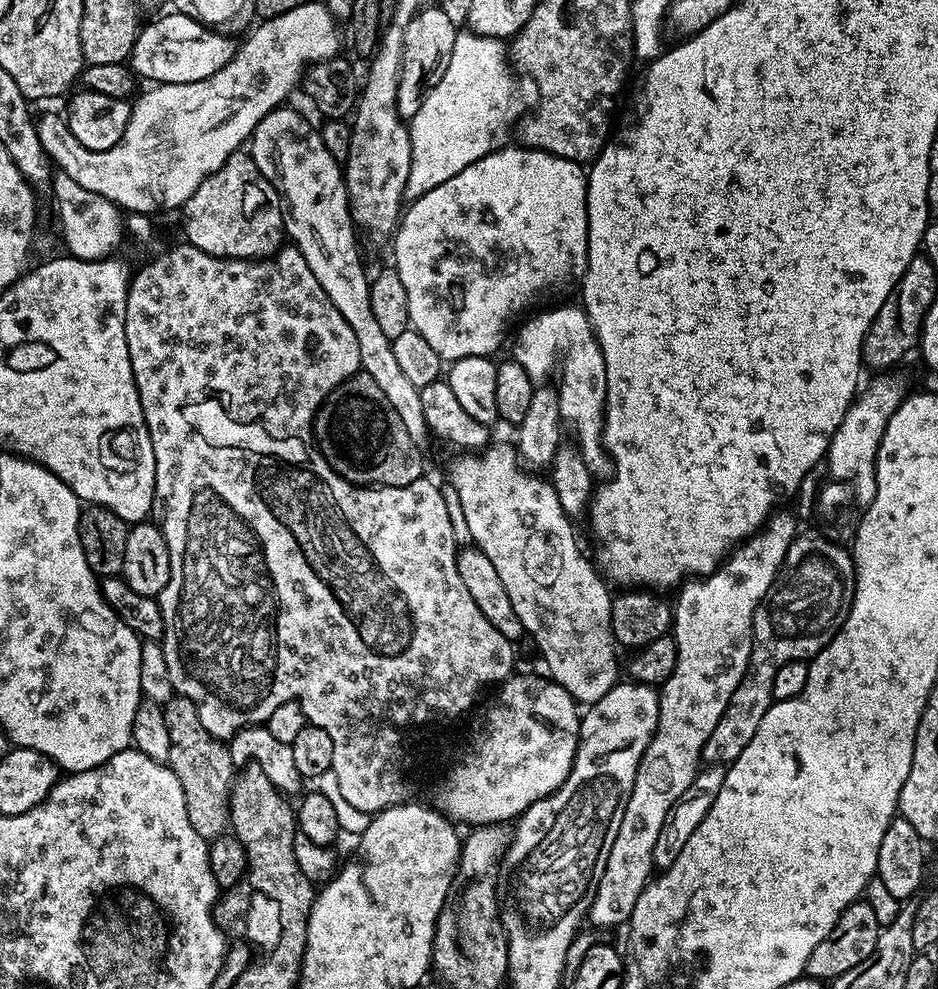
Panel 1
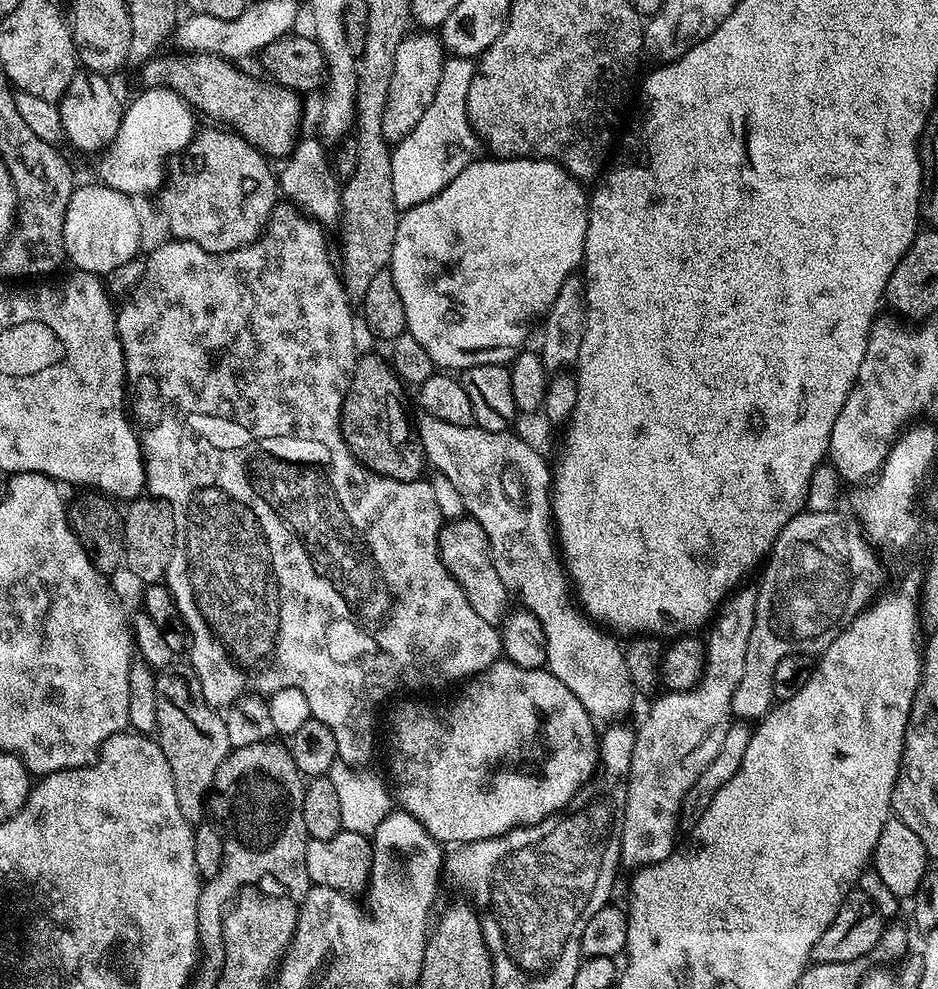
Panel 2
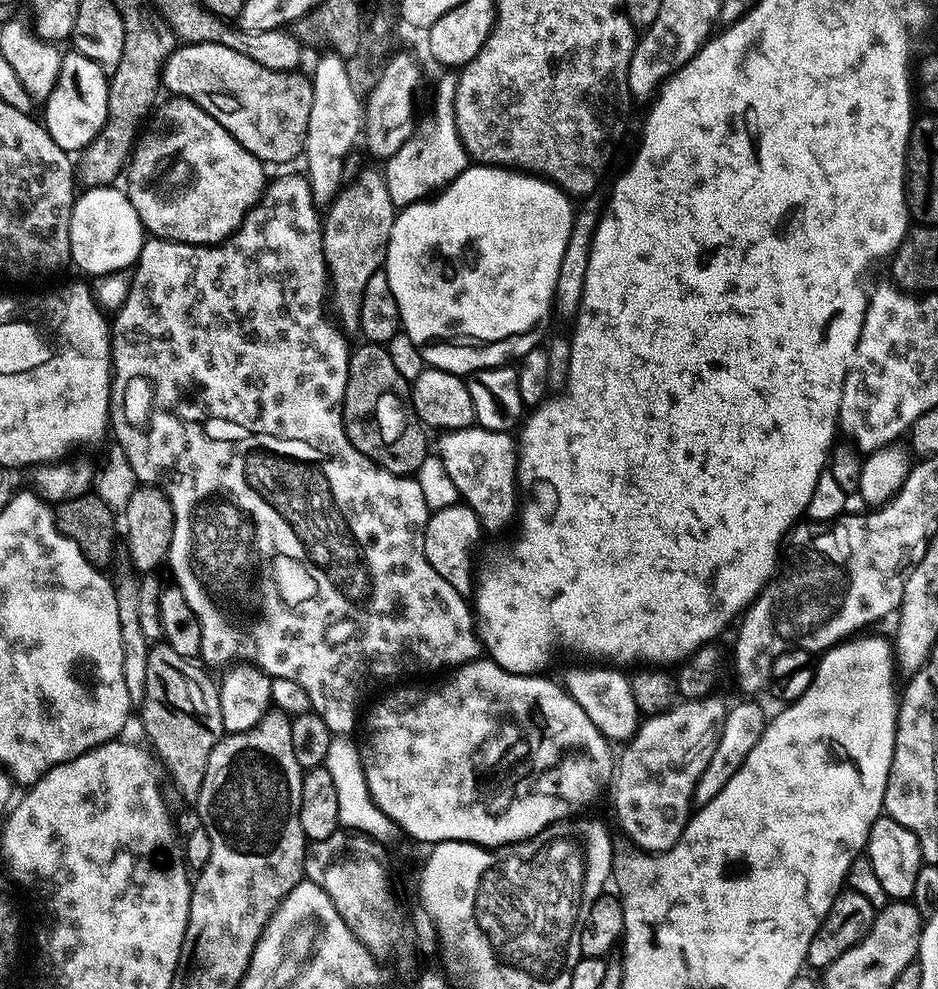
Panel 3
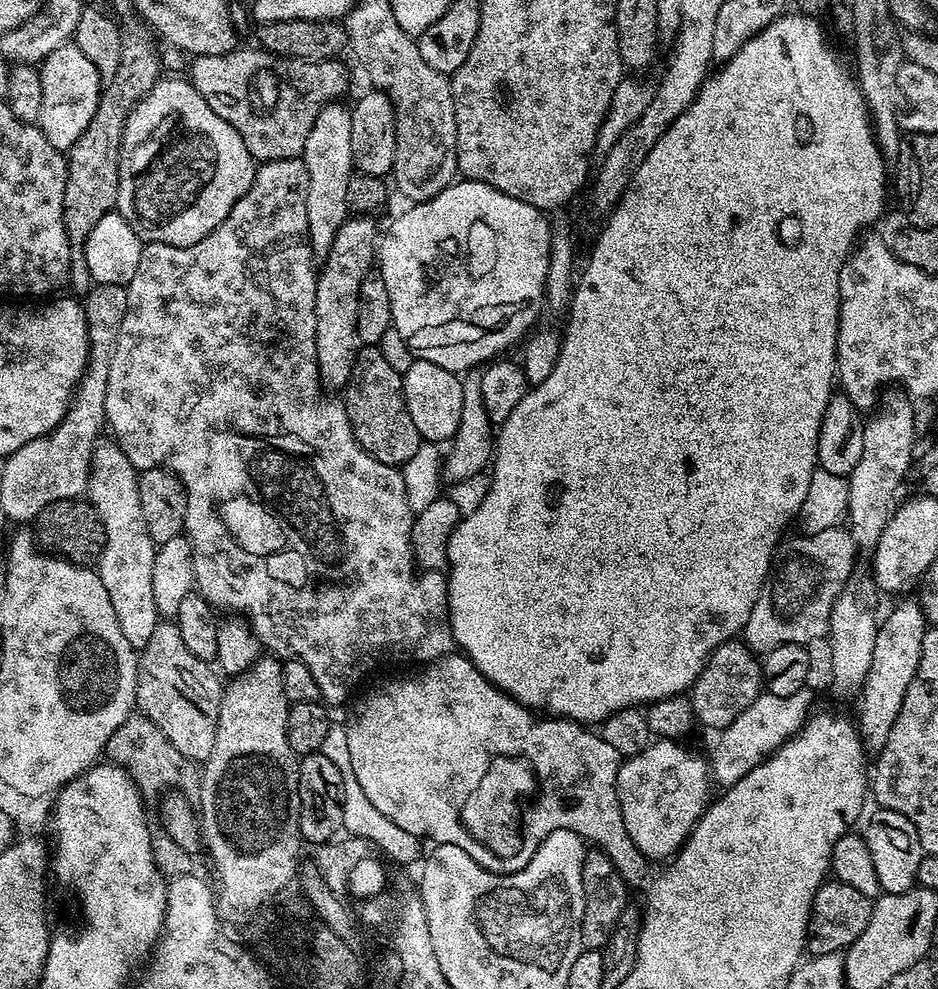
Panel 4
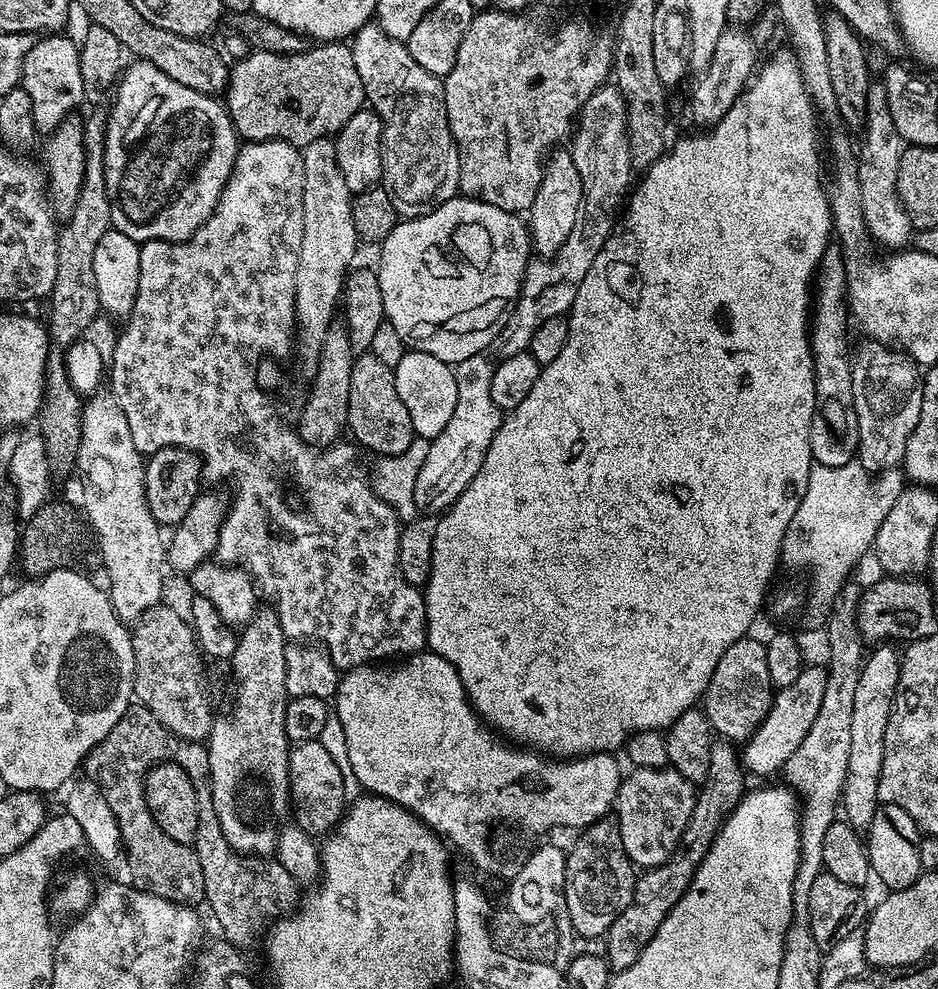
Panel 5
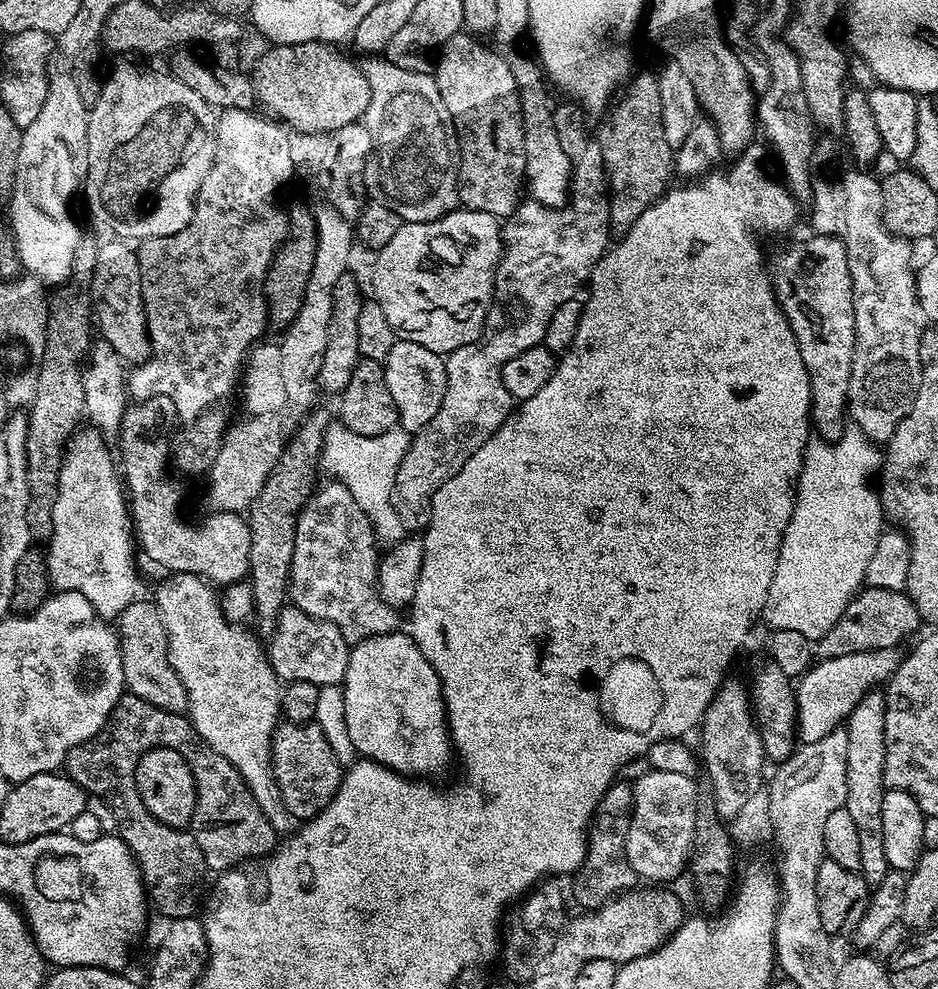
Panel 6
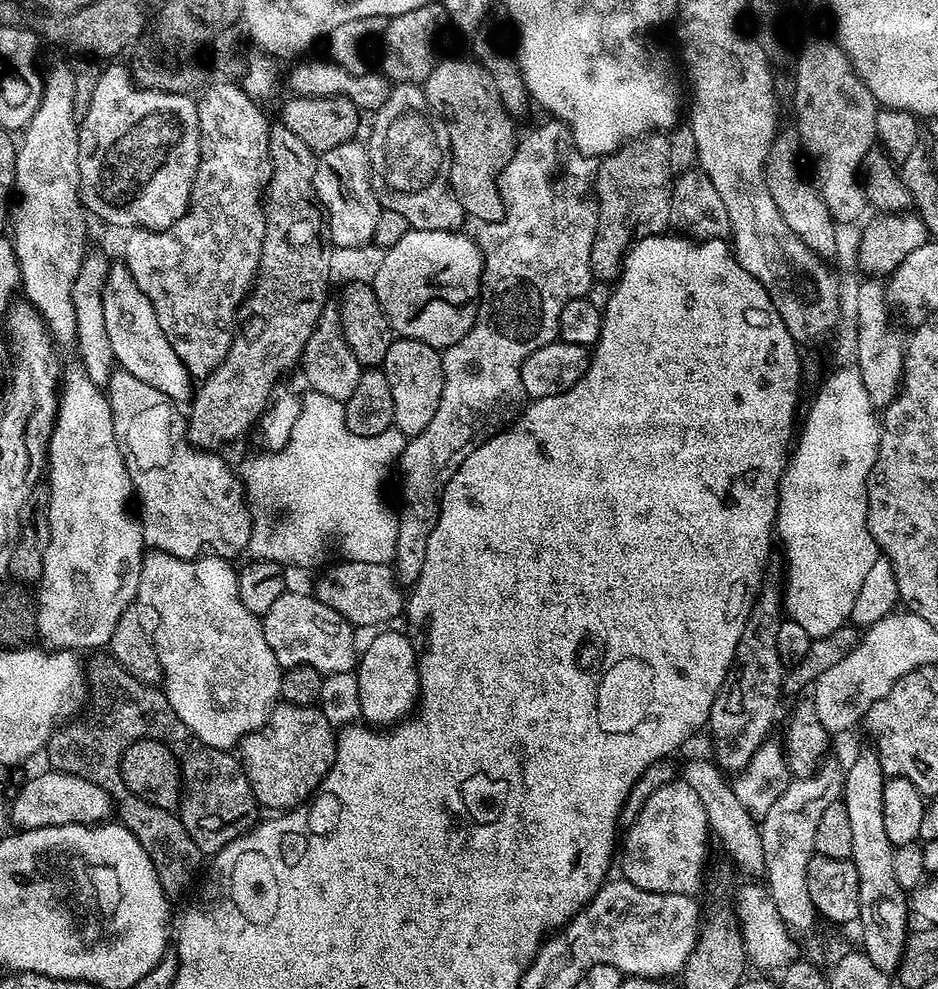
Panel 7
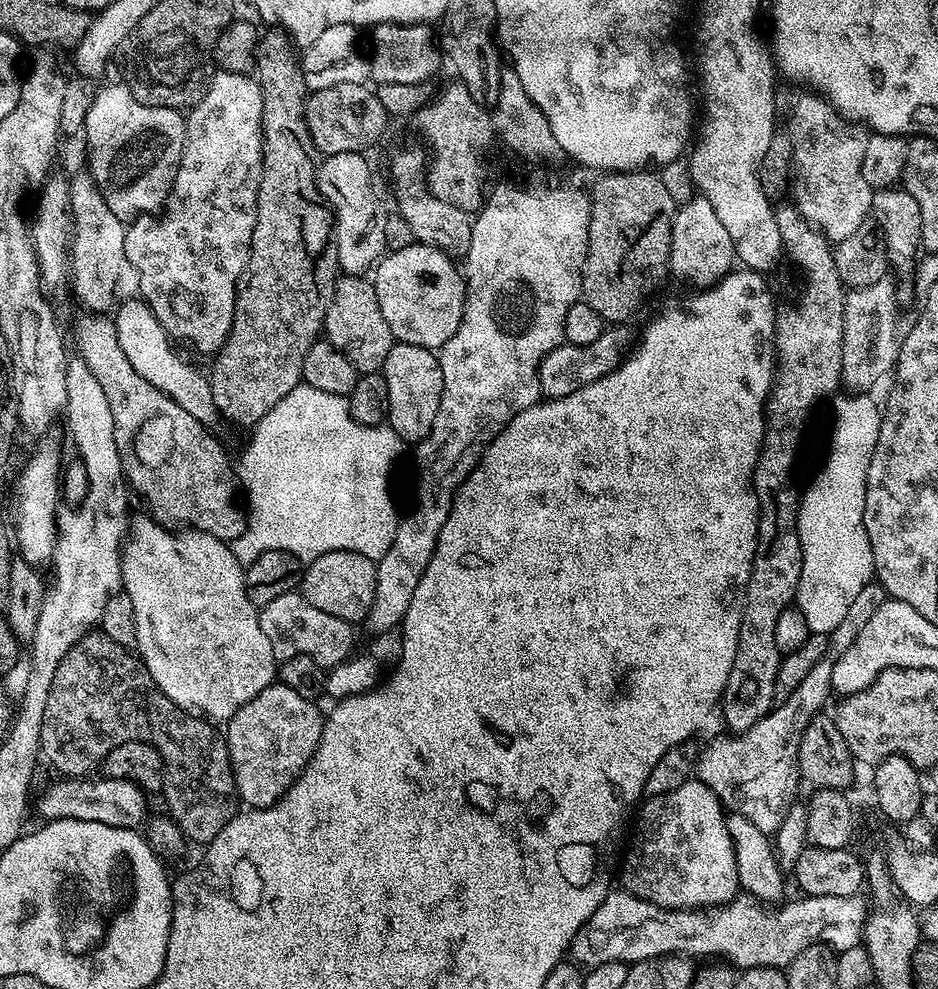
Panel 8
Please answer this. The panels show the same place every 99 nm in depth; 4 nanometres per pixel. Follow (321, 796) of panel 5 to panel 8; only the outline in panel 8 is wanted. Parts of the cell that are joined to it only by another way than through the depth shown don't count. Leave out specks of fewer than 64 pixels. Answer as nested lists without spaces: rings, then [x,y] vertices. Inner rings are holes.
[[[273,682],[227,721],[228,753],[234,770],[236,795],[249,809],[269,808],[290,790],[310,762],[324,729],[325,713],[315,700],[302,698],[290,686]]]

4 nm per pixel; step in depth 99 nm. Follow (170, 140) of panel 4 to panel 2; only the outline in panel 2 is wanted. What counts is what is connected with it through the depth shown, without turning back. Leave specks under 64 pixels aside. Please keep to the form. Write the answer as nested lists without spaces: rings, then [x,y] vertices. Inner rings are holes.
[[[197,131],[191,144],[179,157],[180,164],[171,165],[170,175],[158,196],[171,235],[178,240],[193,240],[207,252],[229,252],[252,244],[267,229],[272,209],[278,203],[278,180],[274,168],[268,165],[271,163],[235,131],[220,131],[224,132]]]

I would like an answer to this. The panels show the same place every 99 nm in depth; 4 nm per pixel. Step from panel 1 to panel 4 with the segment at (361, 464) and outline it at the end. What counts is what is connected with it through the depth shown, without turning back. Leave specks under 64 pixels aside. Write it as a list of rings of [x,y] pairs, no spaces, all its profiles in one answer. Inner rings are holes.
[[[379,346],[361,347],[348,385],[342,390],[342,403],[356,441],[378,462],[402,466],[418,454],[422,441],[418,426],[410,419],[410,410],[406,410],[403,375],[386,362]]]

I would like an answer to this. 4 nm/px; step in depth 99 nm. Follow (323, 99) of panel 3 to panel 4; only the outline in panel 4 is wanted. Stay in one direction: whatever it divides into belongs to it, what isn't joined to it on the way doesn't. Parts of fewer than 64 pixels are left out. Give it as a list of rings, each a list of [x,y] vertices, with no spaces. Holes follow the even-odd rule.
[[[340,102],[327,104],[318,114],[318,118],[314,118],[314,126],[306,138],[302,157],[308,171],[308,193],[306,194],[308,237],[312,243],[313,257],[316,258],[324,258],[328,255],[330,246],[334,242],[334,236],[338,234],[338,230],[350,216],[350,209],[346,200],[346,188],[354,173],[352,151],[350,150],[350,118],[352,113],[347,107],[343,108],[342,105],[343,103]]]

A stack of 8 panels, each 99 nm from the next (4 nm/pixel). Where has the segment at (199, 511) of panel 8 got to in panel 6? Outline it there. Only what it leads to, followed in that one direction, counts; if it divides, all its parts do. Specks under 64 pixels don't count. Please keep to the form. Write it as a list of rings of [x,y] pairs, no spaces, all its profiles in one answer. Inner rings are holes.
[[[155,399],[142,400],[139,402],[129,403],[124,409],[124,417],[120,423],[120,434],[118,437],[118,443],[120,443],[120,456],[118,452],[118,460],[122,465],[122,480],[126,485],[127,495],[130,497],[130,515],[132,518],[132,527],[134,529],[135,539],[138,541],[138,548],[145,552],[154,563],[160,568],[169,568],[169,573],[175,574],[177,572],[186,572],[188,574],[194,574],[195,576],[201,576],[203,580],[207,580],[209,584],[213,586],[223,586],[225,584],[233,584],[235,580],[245,579],[249,575],[248,571],[248,559],[250,558],[250,530],[248,529],[248,521],[243,515],[235,512],[218,512],[213,511],[212,516],[205,518],[201,524],[187,524],[184,521],[184,516],[180,513],[180,503],[184,500],[184,492],[180,489],[180,484],[176,480],[171,480],[168,477],[170,473],[170,444],[167,439],[163,440],[162,437],[156,433],[156,427],[160,424],[160,412],[156,409],[157,401]]]

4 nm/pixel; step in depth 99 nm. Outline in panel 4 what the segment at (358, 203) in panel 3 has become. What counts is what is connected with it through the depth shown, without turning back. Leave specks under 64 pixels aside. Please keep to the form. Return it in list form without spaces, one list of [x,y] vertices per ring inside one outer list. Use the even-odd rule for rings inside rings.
[[[356,214],[345,220],[334,236],[328,255],[323,259],[316,277],[314,326],[316,327],[316,357],[323,387],[343,390],[354,370],[354,358],[362,347],[358,338],[358,302],[362,282],[373,271],[378,256],[378,232],[374,219]]]

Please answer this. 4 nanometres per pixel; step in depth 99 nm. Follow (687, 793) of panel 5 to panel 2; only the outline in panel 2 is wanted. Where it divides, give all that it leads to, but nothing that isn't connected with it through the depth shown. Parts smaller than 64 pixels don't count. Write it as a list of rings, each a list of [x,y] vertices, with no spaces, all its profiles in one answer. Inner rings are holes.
[[[741,586],[720,605],[718,611],[715,613],[714,619],[711,621],[710,627],[707,629],[708,642],[703,645],[704,647],[704,673],[696,687],[686,690],[685,692],[669,692],[665,691],[664,696],[657,695],[656,701],[652,704],[652,709],[648,712],[648,717],[641,722],[640,728],[635,729],[636,741],[634,742],[634,754],[630,758],[630,770],[626,777],[626,791],[622,797],[624,803],[624,816],[622,812],[622,823],[619,825],[618,831],[620,834],[620,864],[623,867],[628,867],[628,870],[635,870],[637,868],[644,868],[648,864],[657,864],[665,860],[672,849],[678,843],[678,825],[680,822],[680,807],[686,798],[686,794],[698,782],[698,774],[702,774],[702,770],[706,770],[706,766],[710,766],[710,762],[714,762],[714,754],[718,754],[719,748],[722,747],[722,742],[726,739],[726,730],[730,730],[730,726],[734,722],[732,714],[732,695],[734,690],[738,690],[738,682],[742,682],[742,670],[746,667],[746,646],[750,643],[750,630],[754,626],[754,614],[756,613],[756,593],[755,587],[748,588],[749,586]]]

